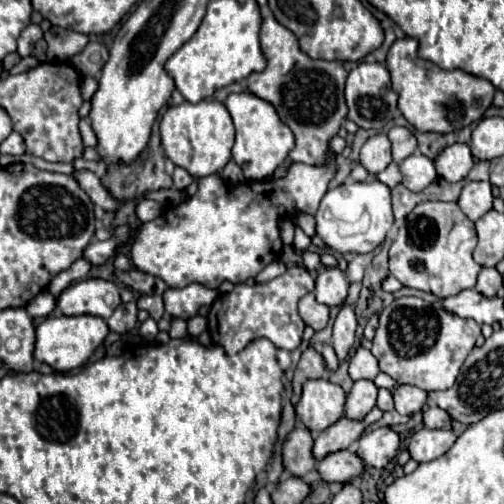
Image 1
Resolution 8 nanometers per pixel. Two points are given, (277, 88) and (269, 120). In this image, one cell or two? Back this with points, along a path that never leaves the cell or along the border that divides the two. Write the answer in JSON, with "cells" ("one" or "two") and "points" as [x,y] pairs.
{"cells":"two","points":[[245,89],[251,95],[271,103],[277,110],[277,115],[279,115],[281,121],[291,129],[295,136],[295,148],[275,171],[274,178]]}

